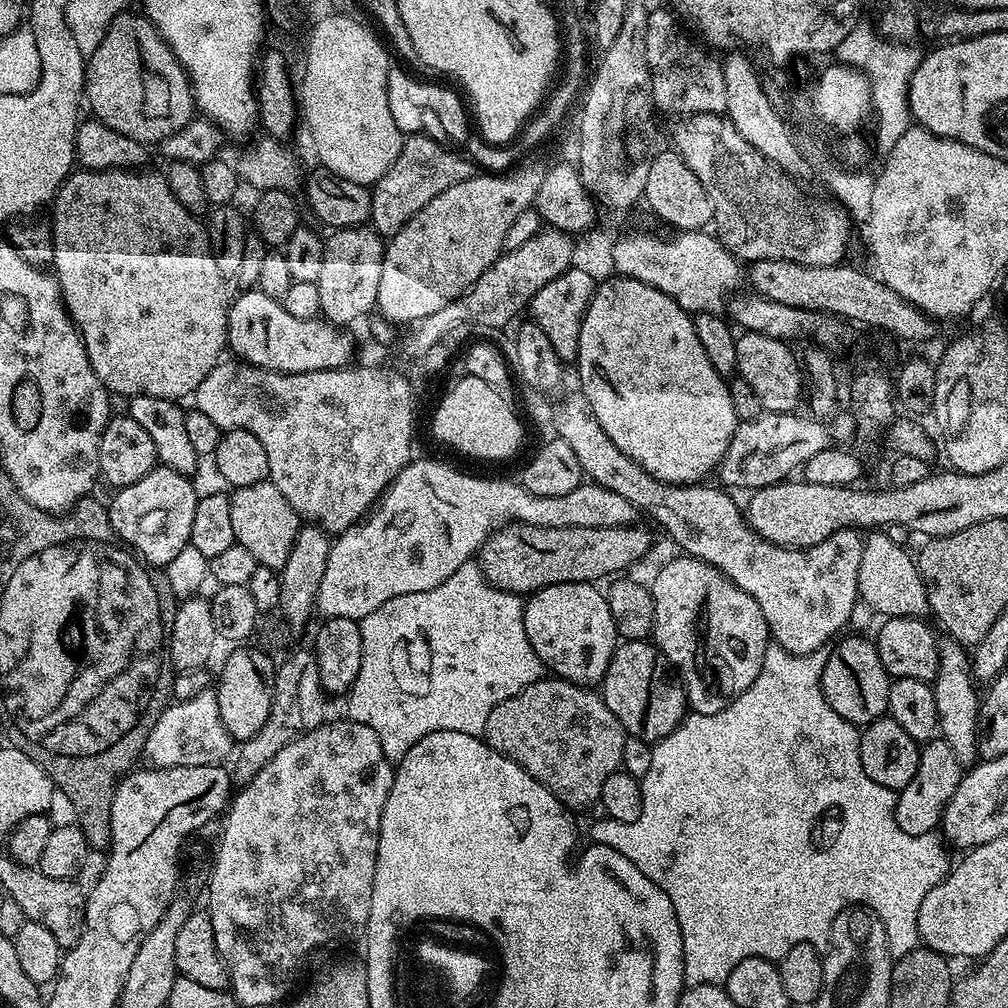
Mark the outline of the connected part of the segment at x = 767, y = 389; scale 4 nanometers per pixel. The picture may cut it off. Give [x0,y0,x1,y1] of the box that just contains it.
[736,332,806,412]

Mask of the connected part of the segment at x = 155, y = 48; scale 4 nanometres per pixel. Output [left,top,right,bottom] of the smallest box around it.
[84,10,196,146]

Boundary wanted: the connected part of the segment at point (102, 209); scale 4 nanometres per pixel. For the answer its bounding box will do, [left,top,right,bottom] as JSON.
[50,170,229,402]

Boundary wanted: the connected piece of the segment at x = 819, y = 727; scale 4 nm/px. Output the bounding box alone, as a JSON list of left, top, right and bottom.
[591,646,950,986]

